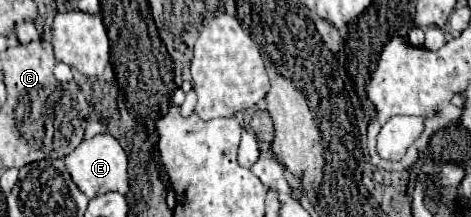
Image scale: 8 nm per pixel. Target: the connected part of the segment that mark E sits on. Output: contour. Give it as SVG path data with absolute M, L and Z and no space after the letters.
M99 134L91 140L83 140L67 158L65 158L67 172L71 174L73 182L79 186L79 190L87 198L95 198L99 194L107 192L119 192L125 194L129 190L129 176L127 176L127 154L121 148L121 144L109 136Z

